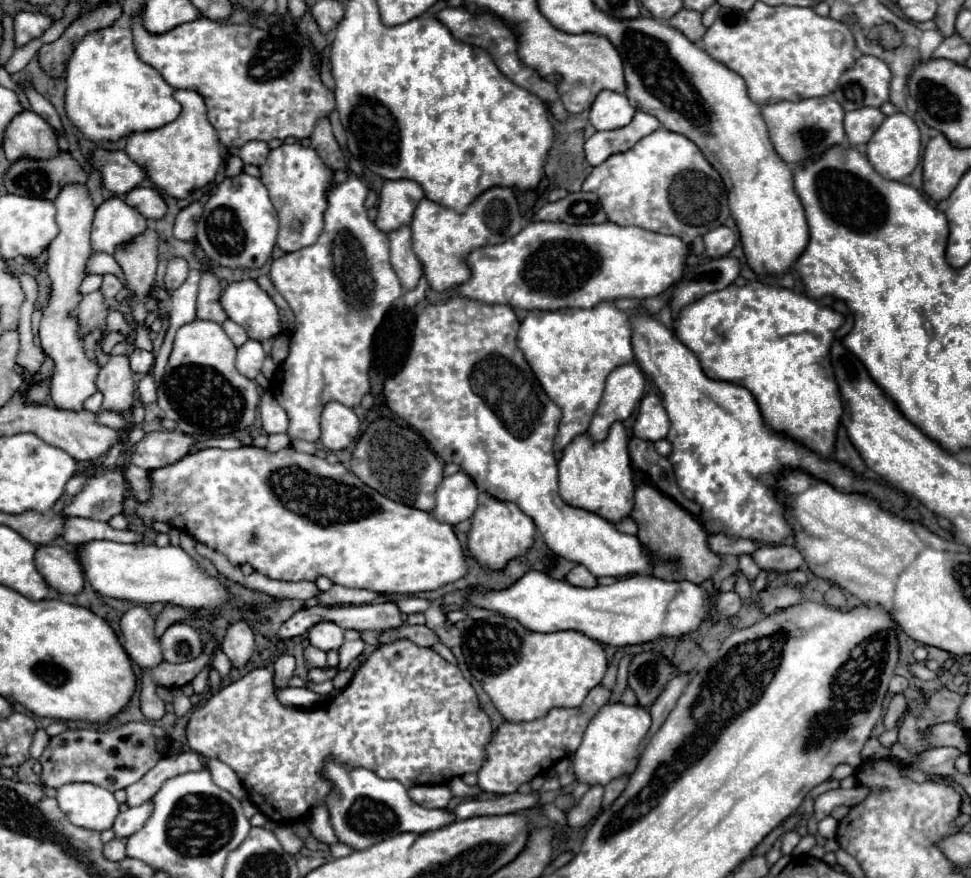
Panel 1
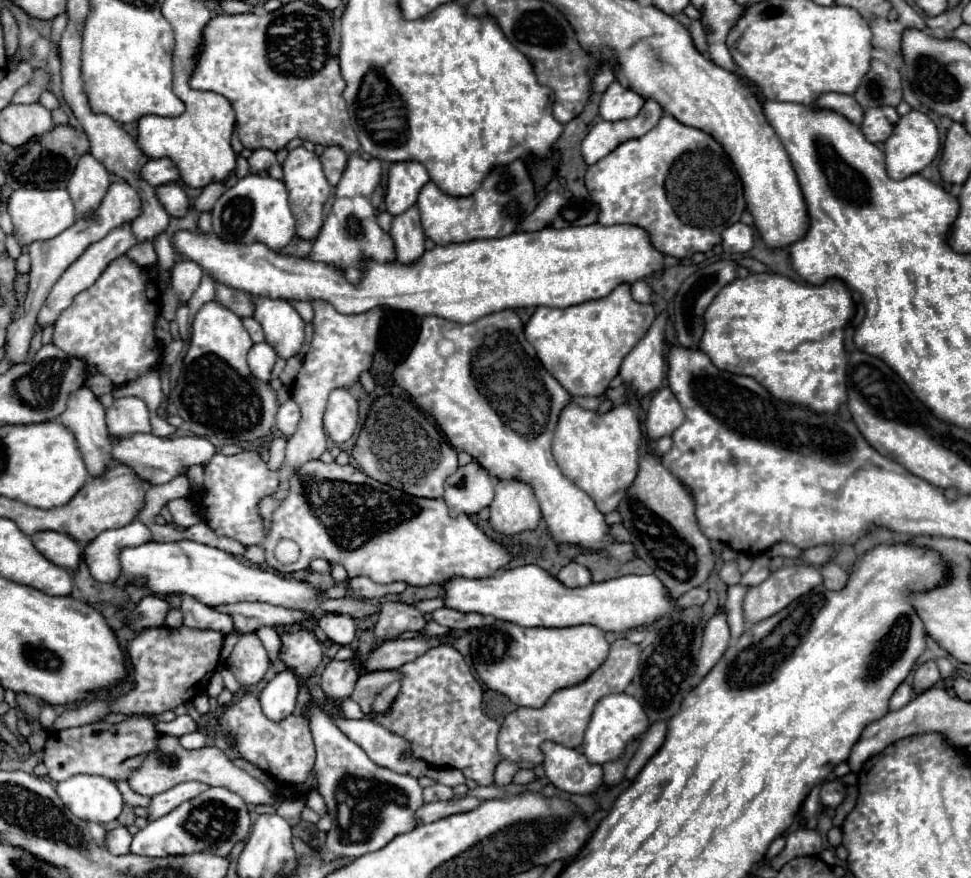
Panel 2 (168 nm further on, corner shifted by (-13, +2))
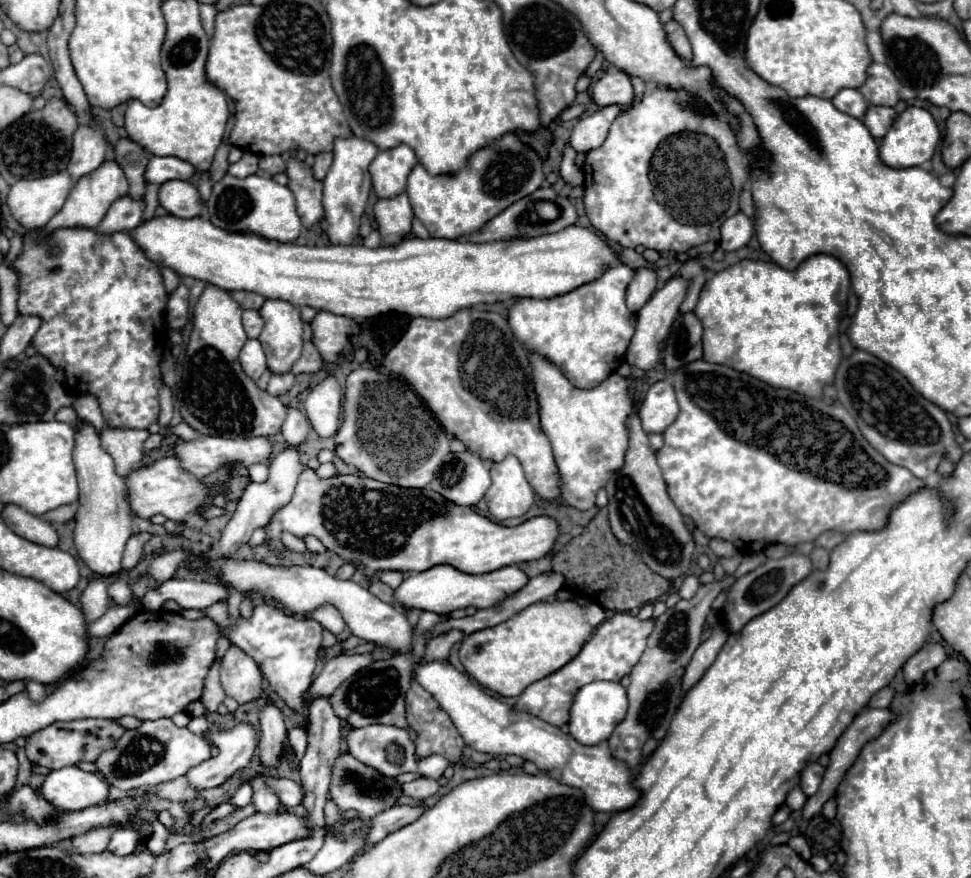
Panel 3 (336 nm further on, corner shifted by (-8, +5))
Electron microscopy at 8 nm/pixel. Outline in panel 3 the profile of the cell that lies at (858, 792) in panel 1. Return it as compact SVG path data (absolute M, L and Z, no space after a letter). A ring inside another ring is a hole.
M812 762L812 764L808 764L808 766L802 770L800 788L804 790L806 796L816 794L818 786L820 786L820 782L822 782L822 776L824 776L824 768L822 768L818 762Z

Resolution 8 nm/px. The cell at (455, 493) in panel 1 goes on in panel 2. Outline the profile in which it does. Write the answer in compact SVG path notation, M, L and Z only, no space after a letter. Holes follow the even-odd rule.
M471 461L447 477L443 499L449 505L453 517L459 513L477 515L483 507L491 505L493 487L495 483L491 475L477 465L477 461Z

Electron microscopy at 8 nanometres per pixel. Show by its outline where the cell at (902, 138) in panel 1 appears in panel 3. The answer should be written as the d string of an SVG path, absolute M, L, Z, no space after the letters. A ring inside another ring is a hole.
M908 106L892 124L892 128L888 130L888 134L882 138L880 142L880 160L886 166L892 168L908 168L908 166L920 166L922 162L930 160L936 146L940 140L940 130L932 118L932 114L924 108L916 108L916 106Z

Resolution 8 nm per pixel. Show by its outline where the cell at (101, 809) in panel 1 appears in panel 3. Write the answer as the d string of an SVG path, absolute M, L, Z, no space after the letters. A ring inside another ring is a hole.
M78 766L50 772L40 792L52 806L64 812L100 806L108 802L108 794L110 794L108 782L102 776L84 772Z

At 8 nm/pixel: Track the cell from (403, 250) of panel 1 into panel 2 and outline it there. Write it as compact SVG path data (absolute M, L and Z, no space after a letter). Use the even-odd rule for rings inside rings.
M409 207L405 213L393 217L391 231L395 243L395 259L401 263L413 263L425 251L425 233L421 229L417 207Z

